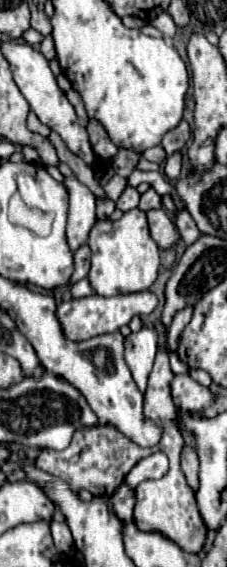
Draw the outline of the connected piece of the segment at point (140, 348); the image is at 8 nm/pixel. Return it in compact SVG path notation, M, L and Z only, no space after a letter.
M143 327L137 333L125 337L125 357L131 357L131 375L139 379L139 389L145 391L145 381L153 367L157 353L157 331Z

